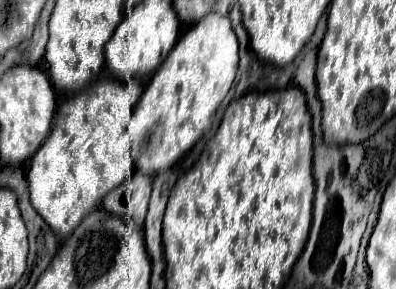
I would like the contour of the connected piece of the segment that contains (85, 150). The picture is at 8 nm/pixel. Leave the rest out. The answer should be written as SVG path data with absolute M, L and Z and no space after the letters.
M102 79L58 107L52 131L32 157L26 177L32 207L60 239L66 239L88 213L98 209L110 189L116 189L130 177L130 143L122 135L142 91L144 87L138 79Z

